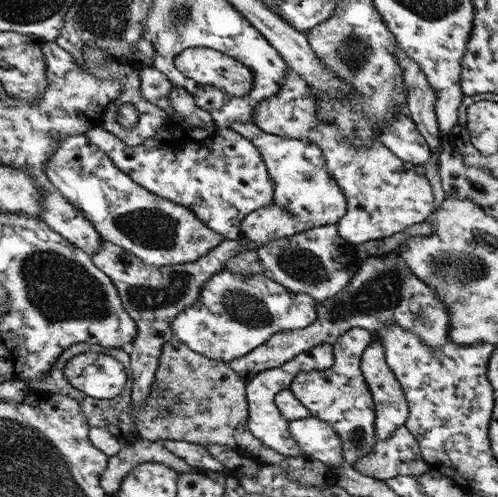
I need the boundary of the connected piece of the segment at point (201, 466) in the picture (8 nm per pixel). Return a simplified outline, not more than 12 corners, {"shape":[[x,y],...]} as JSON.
{"shape":[[162,440],[164,448],[198,470],[228,473],[204,445]]}

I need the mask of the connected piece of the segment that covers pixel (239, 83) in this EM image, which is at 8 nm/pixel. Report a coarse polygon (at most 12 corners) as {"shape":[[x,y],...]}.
{"shape":[[189,48],[176,64],[194,81],[244,98],[247,65],[214,48]]}

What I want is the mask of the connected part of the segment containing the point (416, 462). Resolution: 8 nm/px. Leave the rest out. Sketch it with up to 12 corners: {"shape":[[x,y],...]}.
{"shape":[[405,427],[356,464],[380,480],[421,475],[431,466]]}

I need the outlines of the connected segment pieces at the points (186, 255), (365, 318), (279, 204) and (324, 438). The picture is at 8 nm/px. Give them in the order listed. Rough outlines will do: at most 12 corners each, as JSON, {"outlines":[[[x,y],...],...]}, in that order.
{"outlines":[[[85,134],[45,173],[104,241],[191,263],[226,236],[136,184]],[[393,253],[373,256],[310,327],[229,363],[246,381],[351,328],[395,322],[438,348],[450,311]],[[231,128],[254,142],[274,202],[242,221],[258,247],[339,224],[346,194],[306,137]],[[316,417],[290,421],[301,456],[343,466],[343,441]]]}

